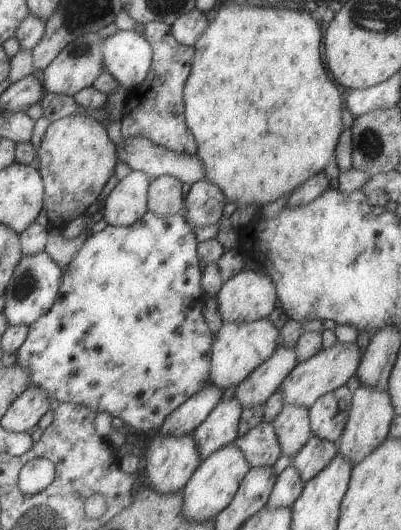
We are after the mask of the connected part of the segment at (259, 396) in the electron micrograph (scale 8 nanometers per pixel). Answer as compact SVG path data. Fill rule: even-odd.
M277 346L264 363L254 368L234 386L234 397L242 410L262 405L278 390L283 378L296 364L294 348Z

